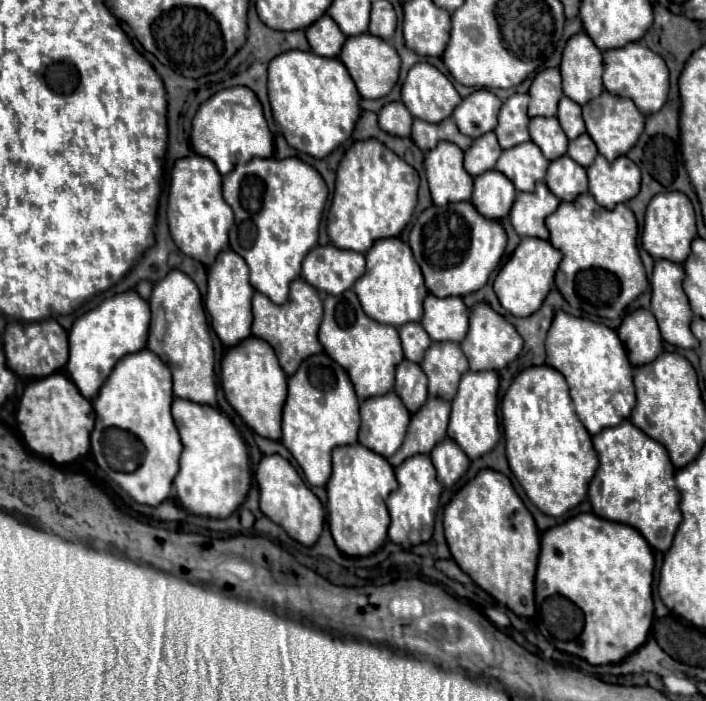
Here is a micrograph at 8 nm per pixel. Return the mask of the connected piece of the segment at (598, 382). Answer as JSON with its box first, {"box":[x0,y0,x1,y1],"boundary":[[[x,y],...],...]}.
{"box":[545,311,635,435],"boundary":[[[557,311],[545,341],[547,365],[557,369],[569,383],[573,407],[591,435],[629,419],[635,407],[633,367],[617,333],[603,323]]]}

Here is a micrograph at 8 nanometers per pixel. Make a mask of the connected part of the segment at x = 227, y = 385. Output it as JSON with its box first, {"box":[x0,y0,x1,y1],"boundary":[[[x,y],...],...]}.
{"box":[221,337,287,439],"boundary":[[[247,337],[227,349],[221,361],[221,387],[231,407],[253,427],[261,437],[281,439],[281,411],[287,399],[287,375],[283,373],[275,351],[259,337]]]}

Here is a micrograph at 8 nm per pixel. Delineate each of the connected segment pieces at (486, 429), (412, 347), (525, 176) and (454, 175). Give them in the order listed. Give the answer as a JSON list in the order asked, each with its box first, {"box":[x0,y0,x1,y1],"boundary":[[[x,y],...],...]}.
[{"box":[449,371,499,459],"boundary":[[[467,371],[461,377],[459,391],[451,401],[451,419],[449,419],[449,437],[467,453],[467,457],[477,459],[491,451],[499,441],[499,417],[497,417],[497,389],[499,377],[495,371],[471,373]]]},{"box":[399,323,431,363],"boundary":[[[407,323],[407,325],[399,327],[399,335],[401,335],[405,357],[413,363],[421,363],[423,353],[431,345],[431,339],[429,339],[427,331],[421,327],[421,323]]]},{"box":[495,141,549,191],"boundary":[[[533,141],[505,149],[495,165],[517,191],[531,191],[537,181],[543,181],[549,161],[539,153],[539,147]]]},{"box":[425,141,473,205],"boundary":[[[439,141],[425,157],[425,173],[435,205],[469,201],[473,179],[464,169],[464,152],[451,141]]]}]

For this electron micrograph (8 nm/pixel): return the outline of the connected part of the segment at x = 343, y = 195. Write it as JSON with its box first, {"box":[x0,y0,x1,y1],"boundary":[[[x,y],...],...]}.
{"box":[327,139,419,253],"boundary":[[[375,139],[353,143],[337,169],[333,203],[327,215],[327,233],[335,247],[365,253],[373,241],[397,237],[417,205],[419,175],[399,155]]]}

